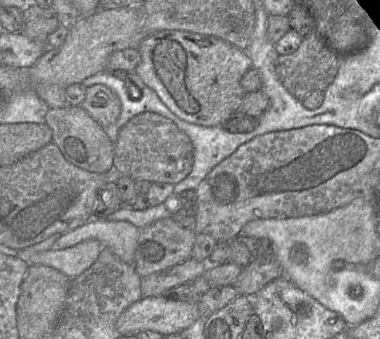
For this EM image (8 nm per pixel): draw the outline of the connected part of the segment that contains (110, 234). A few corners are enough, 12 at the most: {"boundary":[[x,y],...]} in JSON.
{"boundary":[[90,220],[52,245],[62,250],[98,240],[133,265],[140,229],[129,222]]}

